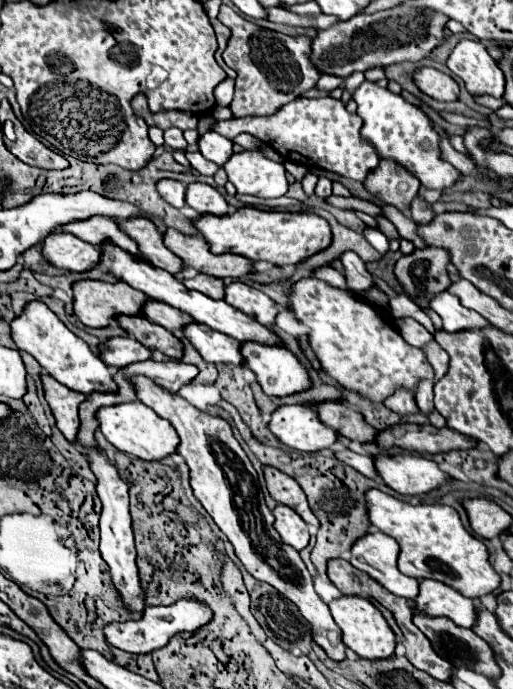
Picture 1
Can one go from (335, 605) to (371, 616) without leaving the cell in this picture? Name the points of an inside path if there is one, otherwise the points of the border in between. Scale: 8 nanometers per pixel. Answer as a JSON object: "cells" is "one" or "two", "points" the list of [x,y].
{"cells":"one","points":[[345,614]]}

